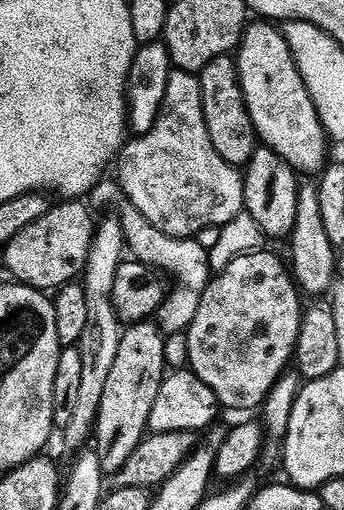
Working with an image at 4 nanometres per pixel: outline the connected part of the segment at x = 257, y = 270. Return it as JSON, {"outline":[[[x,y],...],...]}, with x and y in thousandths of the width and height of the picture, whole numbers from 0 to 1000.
{"outline":[[[782,488],[683,504],[628,543],[610,547],[587,588],[578,590],[578,610],[567,616],[564,633],[544,647],[547,718],[564,735],[584,741],[590,755],[616,763],[645,800],[744,808],[817,735],[831,729],[855,702],[872,653],[881,616],[872,582],[878,584],[831,518],[826,524],[814,508],[791,500]]]}

